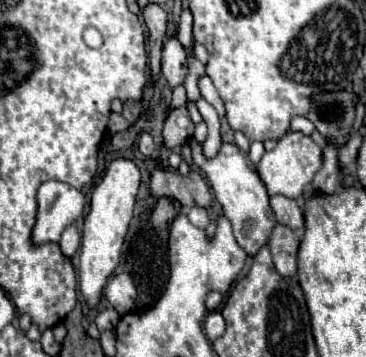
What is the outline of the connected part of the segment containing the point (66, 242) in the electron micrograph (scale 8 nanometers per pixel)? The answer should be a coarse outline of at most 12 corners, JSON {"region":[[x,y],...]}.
{"region":[[75,225],[63,231],[59,245],[67,257],[73,257],[81,245]]}

